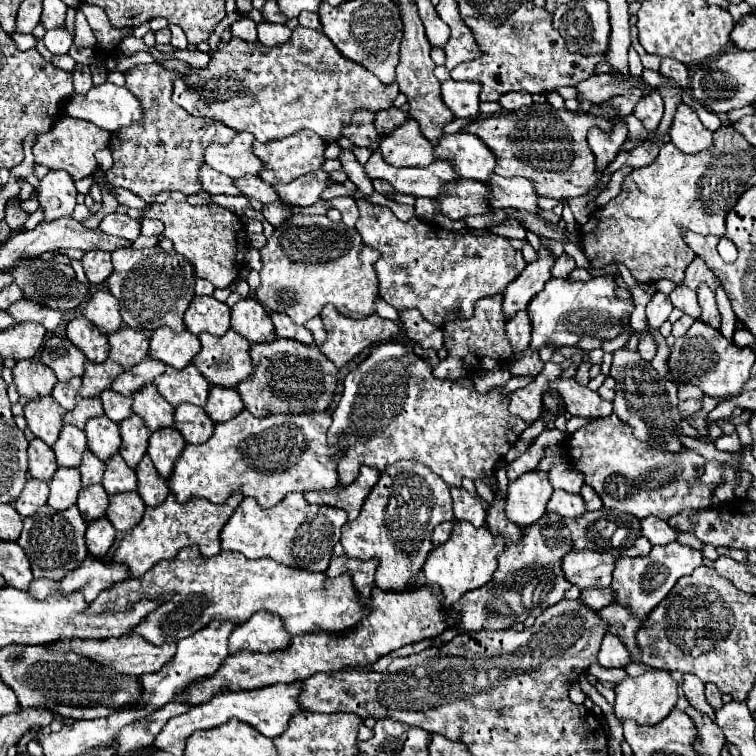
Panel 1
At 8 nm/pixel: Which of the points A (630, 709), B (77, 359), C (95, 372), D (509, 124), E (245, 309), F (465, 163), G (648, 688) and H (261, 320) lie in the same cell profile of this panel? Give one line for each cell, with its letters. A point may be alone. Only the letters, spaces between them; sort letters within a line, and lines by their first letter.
A G
B
C
D
E H
F

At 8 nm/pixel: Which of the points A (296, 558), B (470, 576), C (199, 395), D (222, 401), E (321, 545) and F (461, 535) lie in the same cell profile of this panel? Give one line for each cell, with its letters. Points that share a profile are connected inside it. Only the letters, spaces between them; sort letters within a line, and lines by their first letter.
A E
B F
C
D

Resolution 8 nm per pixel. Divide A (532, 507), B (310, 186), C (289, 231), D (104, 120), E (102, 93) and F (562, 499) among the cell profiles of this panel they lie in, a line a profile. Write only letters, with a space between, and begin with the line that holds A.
A
B
C
D E
F

